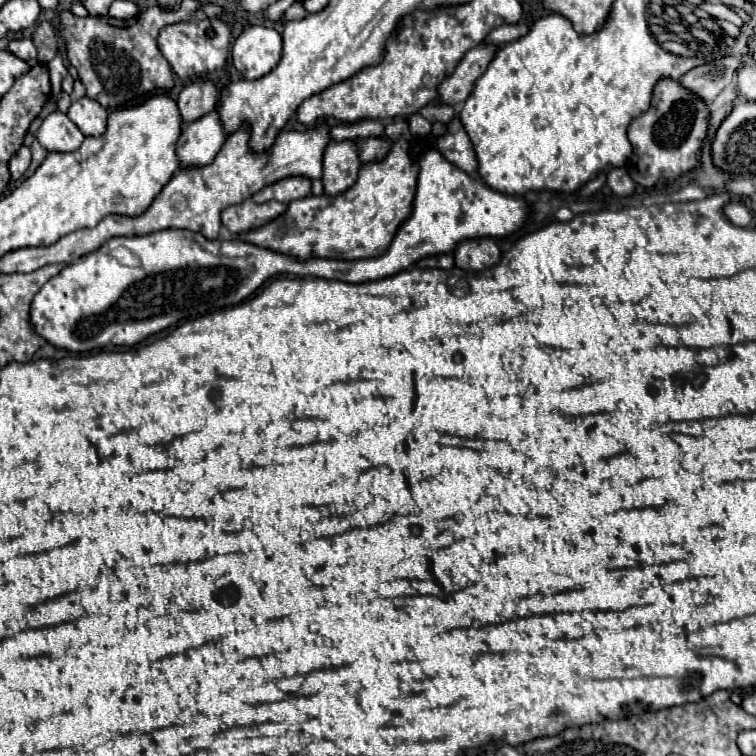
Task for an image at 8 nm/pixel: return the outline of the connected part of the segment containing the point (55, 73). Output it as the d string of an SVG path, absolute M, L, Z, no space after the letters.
M60 54L52 62L48 62L48 70L50 70L50 84L52 84L52 98L50 100L56 102L56 96L62 92L60 90L60 82L66 76L66 66L64 66Z

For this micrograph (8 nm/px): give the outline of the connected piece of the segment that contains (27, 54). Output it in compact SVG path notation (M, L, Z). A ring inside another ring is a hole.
M16 38L16 40L10 40L10 46L8 46L10 52L14 52L18 58L22 60L34 60L36 58L36 46L30 38Z

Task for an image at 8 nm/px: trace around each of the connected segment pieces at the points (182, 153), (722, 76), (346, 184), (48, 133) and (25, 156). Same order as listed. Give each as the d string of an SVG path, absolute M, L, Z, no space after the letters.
M218 110L184 126L178 140L180 166L204 166L214 160L226 140L226 130Z
M726 56L704 66L696 66L680 78L680 84L710 106L716 96L734 80L734 72L740 68L740 58Z
M356 140L330 142L324 152L324 192L334 196L348 190L356 182L360 166L360 146Z
M56 110L44 118L36 138L48 152L72 152L82 146L84 134L66 114Z
M22 146L10 160L10 174L14 180L18 180L30 166L30 148Z

